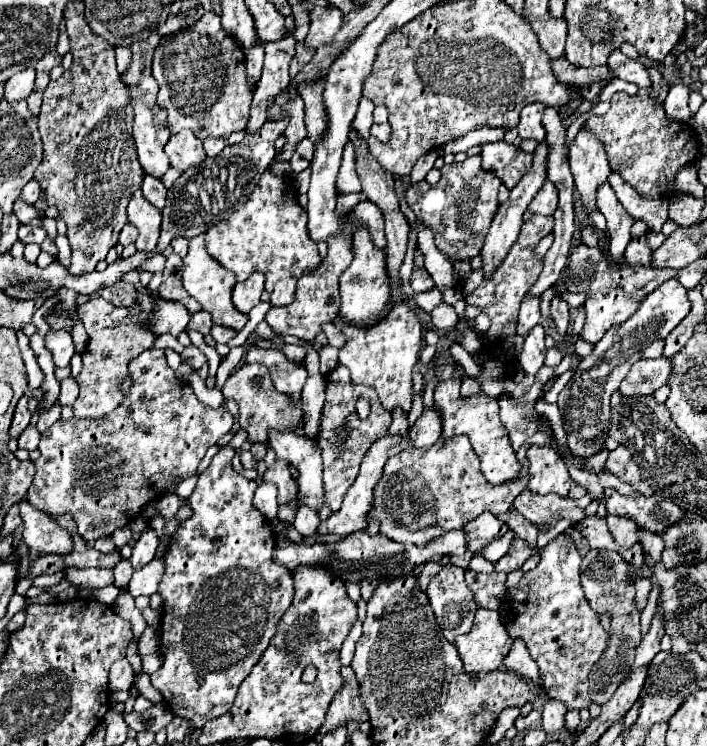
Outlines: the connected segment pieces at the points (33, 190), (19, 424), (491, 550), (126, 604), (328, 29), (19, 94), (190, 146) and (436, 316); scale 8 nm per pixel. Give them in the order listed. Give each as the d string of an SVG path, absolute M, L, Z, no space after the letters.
M30 181L30 183L22 189L22 193L20 193L20 199L26 201L28 205L34 205L34 203L38 201L38 197L40 197L40 185L38 185L36 181Z
M22 395L20 401L18 401L18 405L16 405L16 409L14 409L14 419L12 419L12 425L10 425L10 437L14 437L14 439L16 439L16 437L28 427L28 423L30 423L30 413L28 413L28 409L26 409L26 401L28 401L28 397Z
M508 531L504 537L494 539L490 545L486 545L486 549L480 549L478 555L484 555L488 561L498 561L498 559L508 551L512 539L514 539L514 533Z
M122 593L118 599L114 600L111 608L115 613L118 613L122 619L126 619L126 621L132 623L132 629L134 629L136 637L142 635L142 631L146 629L146 621L142 619L142 613L136 609L132 595Z
M314 7L310 11L310 31L306 43L316 49L320 43L330 43L342 27L342 11L336 7Z
M28 67L4 83L4 99L6 101L22 101L34 91L34 69Z
M188 129L180 131L178 135L172 135L164 147L164 153L170 159L170 165L180 171L200 165L206 157L204 149L202 149L202 141L196 139L194 133Z
M442 303L442 305L434 307L430 317L432 317L432 325L436 329L452 329L458 323L458 315L456 315L454 307L448 305L448 303Z

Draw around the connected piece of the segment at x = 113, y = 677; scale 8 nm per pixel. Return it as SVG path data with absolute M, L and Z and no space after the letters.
M126 659L114 661L114 665L110 667L110 681L108 681L110 689L112 691L128 691L132 681L134 681L134 675L132 675L130 663Z

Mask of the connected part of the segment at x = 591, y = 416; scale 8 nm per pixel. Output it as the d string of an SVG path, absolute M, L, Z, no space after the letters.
M668 279L656 291L644 297L638 311L628 321L610 327L604 337L594 343L594 351L576 365L572 379L558 395L558 409L568 433L568 447L574 449L578 457L592 457L606 447L612 393L618 391L630 367L642 357L640 351L646 349L654 339L664 339L688 315L688 311L690 301L686 297L686 287L682 287L676 279Z

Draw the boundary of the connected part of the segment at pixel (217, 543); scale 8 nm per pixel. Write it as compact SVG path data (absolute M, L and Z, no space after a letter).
M222 447L206 471L200 473L194 493L190 495L192 517L186 519L170 539L164 557L164 577L158 593L164 597L162 613L162 667L150 675L152 685L162 693L172 715L190 719L200 729L208 719L214 719L230 709L240 683L262 657L276 625L294 597L292 573L272 561L274 533L268 519L252 505L256 481L248 481L232 469L234 449Z

